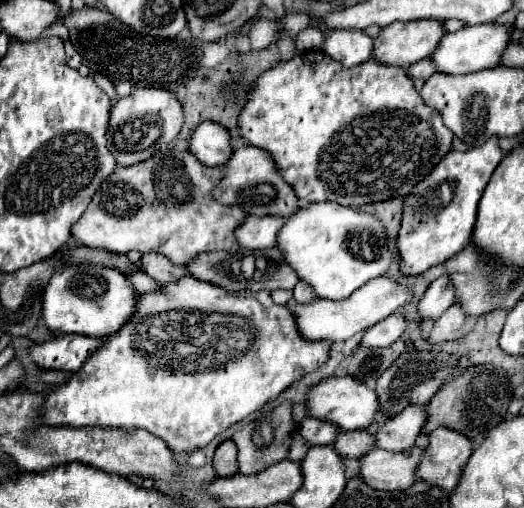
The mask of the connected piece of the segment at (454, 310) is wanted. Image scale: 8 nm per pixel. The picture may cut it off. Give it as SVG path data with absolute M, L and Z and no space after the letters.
M454 302L434 324L430 332L430 342L448 342L448 340L458 340L464 336L462 326L466 322L466 314L462 314L462 308L458 302Z

